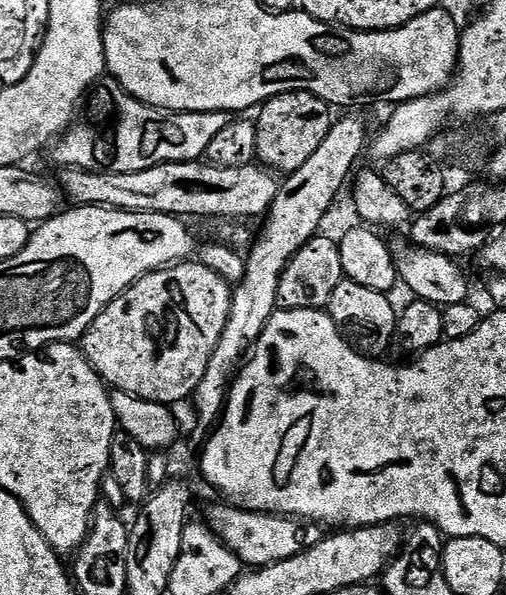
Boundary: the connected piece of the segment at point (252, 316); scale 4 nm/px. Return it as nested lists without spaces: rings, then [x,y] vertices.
[[[344,117],[341,121],[340,118],[333,120],[330,135],[322,139],[318,151],[314,151],[314,155],[310,155],[310,159],[306,159],[306,163],[298,167],[298,171],[283,178],[278,195],[263,218],[264,226],[260,229],[260,238],[253,243],[252,250],[246,253],[244,278],[235,286],[222,339],[218,339],[218,347],[214,347],[214,355],[210,355],[206,375],[202,375],[202,383],[198,383],[190,398],[192,410],[188,413],[188,421],[196,425],[197,431],[204,433],[203,435],[211,434],[219,422],[224,411],[226,390],[240,372],[241,365],[262,335],[266,323],[272,314],[277,312],[278,283],[282,271],[286,271],[290,259],[294,259],[298,250],[311,237],[321,232],[320,224],[323,223],[324,216],[331,211],[336,196],[344,189],[344,184],[346,189],[353,176],[352,168],[355,167],[356,160],[366,153],[369,141],[370,133],[368,137],[363,123],[358,118]]]

